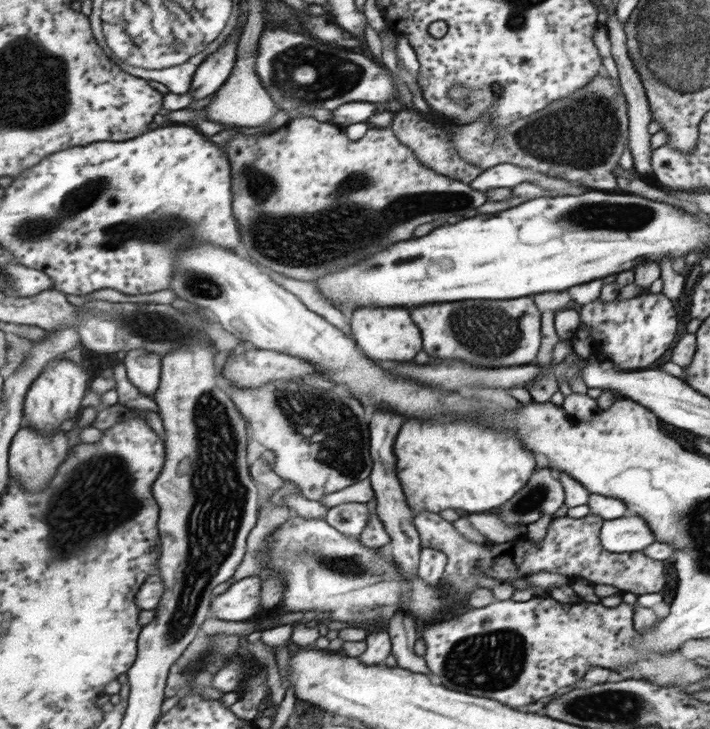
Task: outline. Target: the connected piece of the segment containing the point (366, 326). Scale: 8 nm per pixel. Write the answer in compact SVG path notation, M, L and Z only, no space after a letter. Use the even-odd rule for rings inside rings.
M355 308L348 313L348 324L350 334L356 346L370 359L393 360L393 362L409 362L413 356L421 350L421 336L419 328L411 322L409 312L401 308L377 308L377 310L367 310L367 308Z

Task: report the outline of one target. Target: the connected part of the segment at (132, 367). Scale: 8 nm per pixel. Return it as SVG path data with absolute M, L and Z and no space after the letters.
M131 350L122 363L126 366L128 380L143 395L155 399L162 379L162 357L158 351Z

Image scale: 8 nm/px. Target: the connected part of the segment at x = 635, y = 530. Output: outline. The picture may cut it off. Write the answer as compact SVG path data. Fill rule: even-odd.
M630 513L625 517L605 521L599 538L600 545L610 553L642 551L645 545L654 541L645 522Z

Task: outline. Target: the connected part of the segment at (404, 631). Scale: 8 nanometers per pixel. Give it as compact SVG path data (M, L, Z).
M395 614L395 616L389 618L389 620L393 622L393 626L387 626L387 624L389 624L389 622L387 622L385 628L387 628L386 632L391 639L391 644L393 644L393 646L391 646L391 653L395 657L396 666L409 670L409 672L427 674L429 667L425 664L425 659L417 655L417 653L413 653L413 646L417 641L417 636L415 636L417 624L413 622L413 616L411 616L411 614L407 614L407 616L405 616L405 614Z

